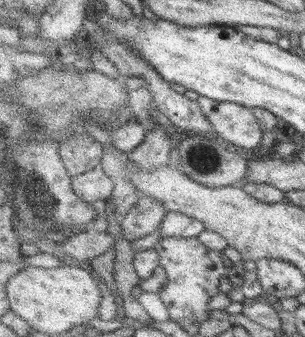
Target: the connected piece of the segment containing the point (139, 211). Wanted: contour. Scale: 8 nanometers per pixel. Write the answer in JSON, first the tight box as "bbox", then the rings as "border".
{"bbox":[120,196,170,242],"border":[[[142,196],[126,217],[120,220],[122,234],[129,242],[156,233],[165,223],[170,211],[151,196]]]}

